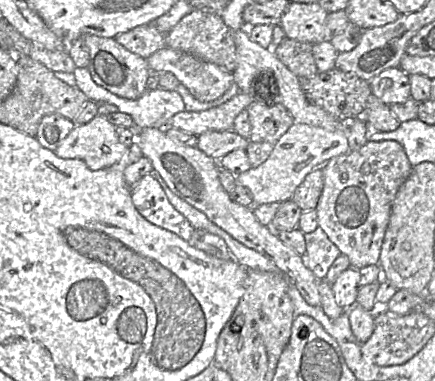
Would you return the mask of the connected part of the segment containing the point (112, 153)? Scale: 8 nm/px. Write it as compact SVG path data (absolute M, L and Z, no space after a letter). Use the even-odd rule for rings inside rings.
M97 115L87 124L75 125L54 152L62 159L80 159L90 170L98 171L118 163L128 153L128 149L119 141L116 127L105 116Z

